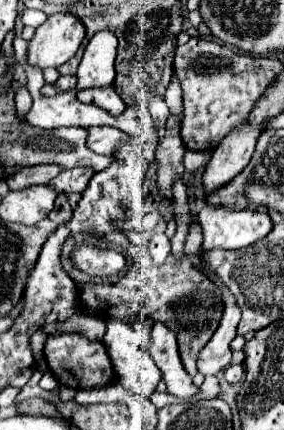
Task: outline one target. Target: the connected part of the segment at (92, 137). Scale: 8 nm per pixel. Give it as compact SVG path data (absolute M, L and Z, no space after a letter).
M89 127L87 129L87 147L99 155L111 155L111 151L115 151L115 147L119 143L127 143L129 135L125 135L123 131L115 129L115 127Z

